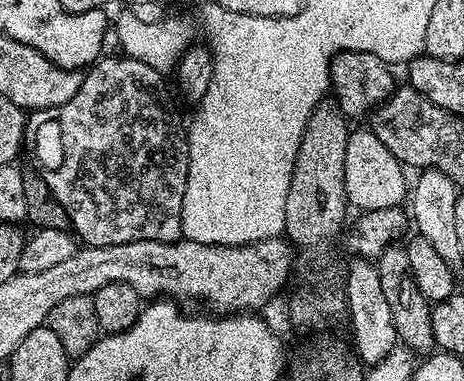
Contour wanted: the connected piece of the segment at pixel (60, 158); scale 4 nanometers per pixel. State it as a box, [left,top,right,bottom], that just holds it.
[24,56,190,246]

